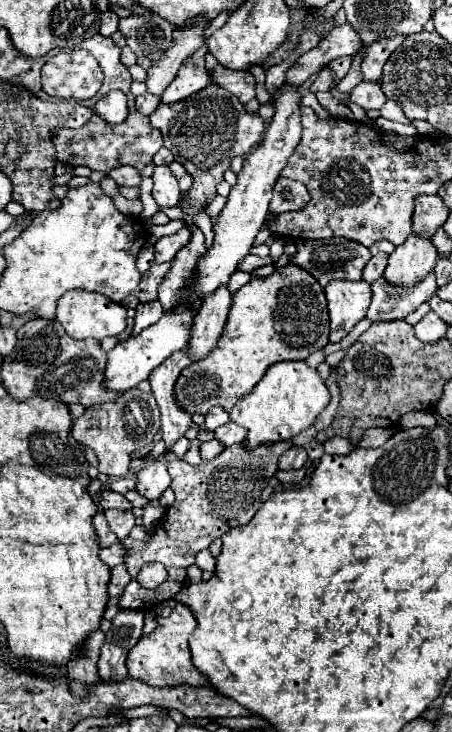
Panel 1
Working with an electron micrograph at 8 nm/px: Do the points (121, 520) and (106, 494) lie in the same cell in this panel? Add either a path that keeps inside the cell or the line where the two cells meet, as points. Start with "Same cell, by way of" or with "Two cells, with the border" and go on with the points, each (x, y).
Two cells, with the border (104, 510), (118, 509), (119, 511), (131, 511)

